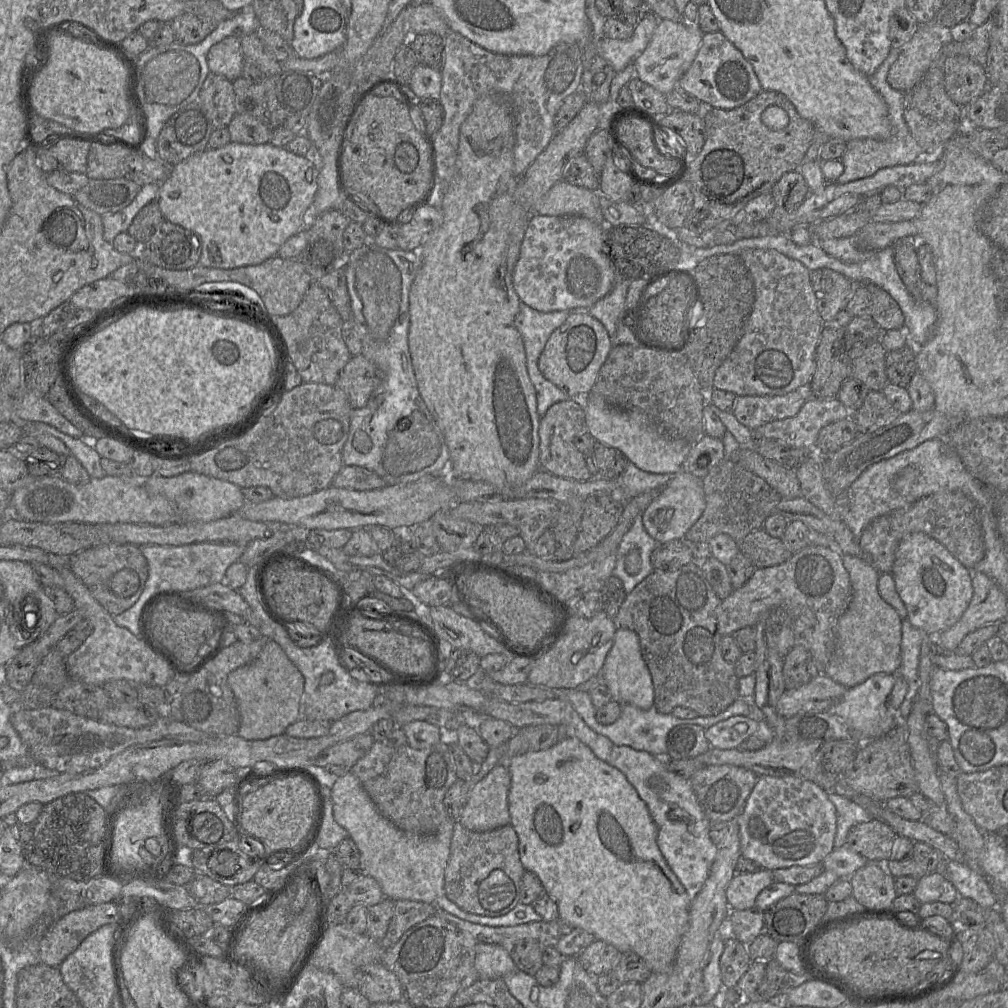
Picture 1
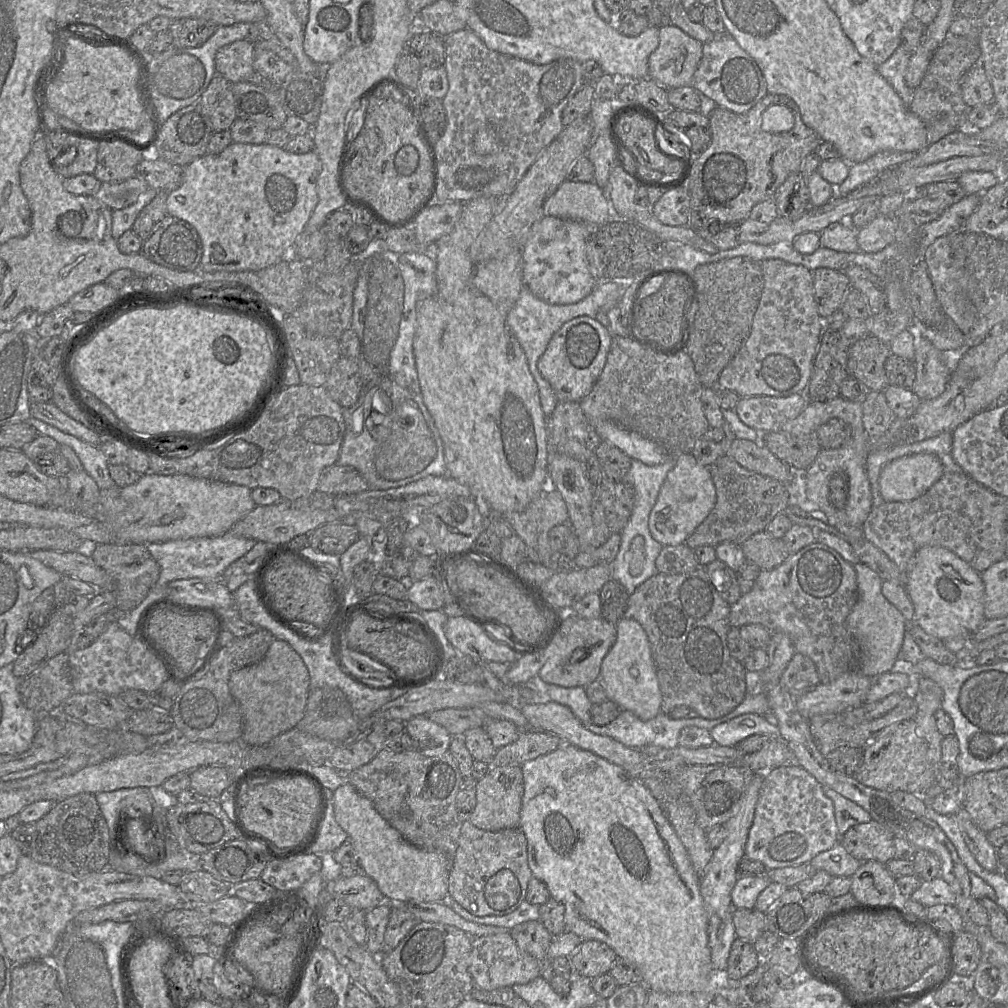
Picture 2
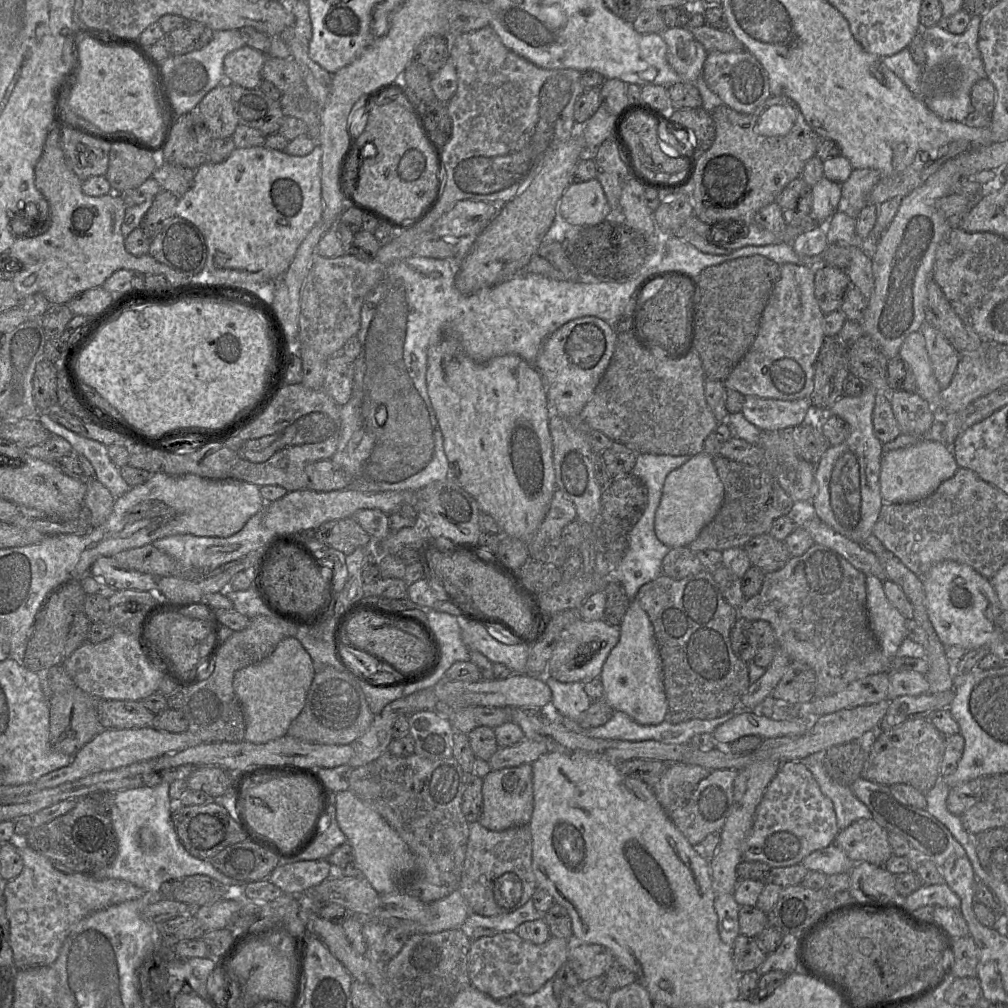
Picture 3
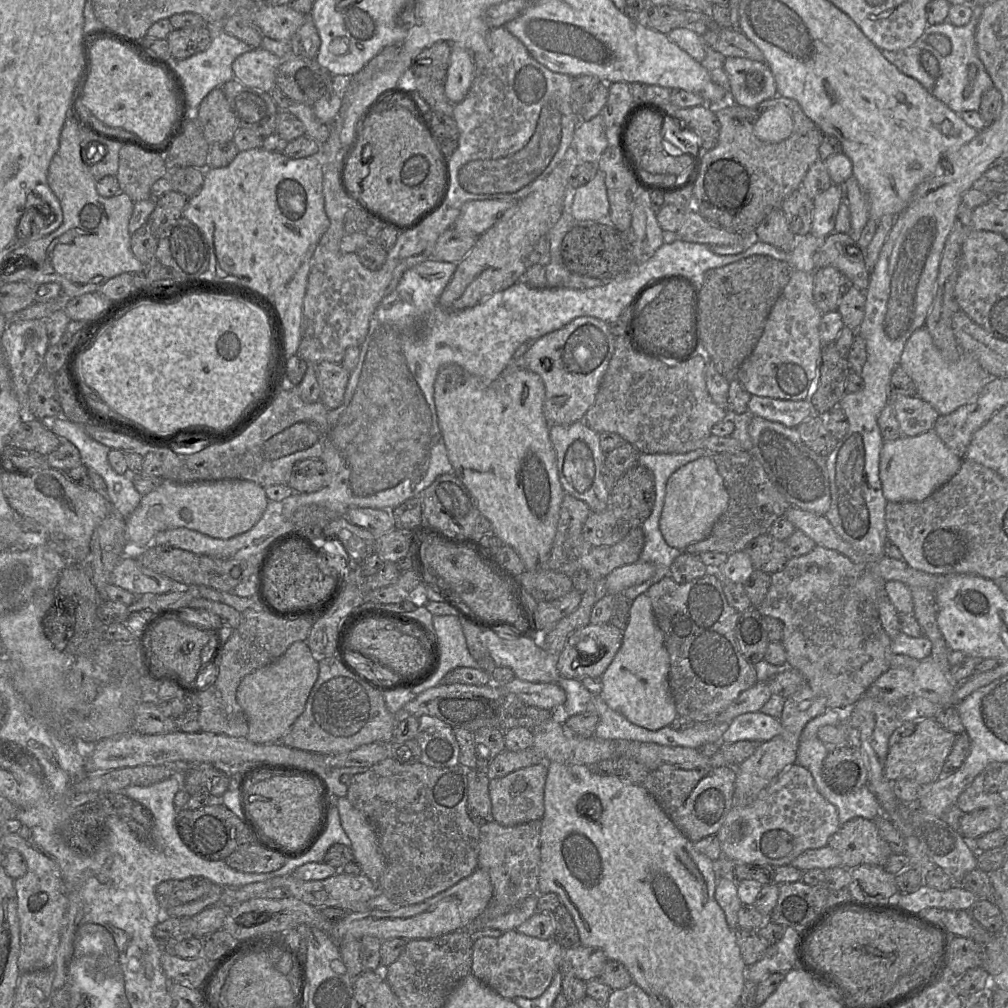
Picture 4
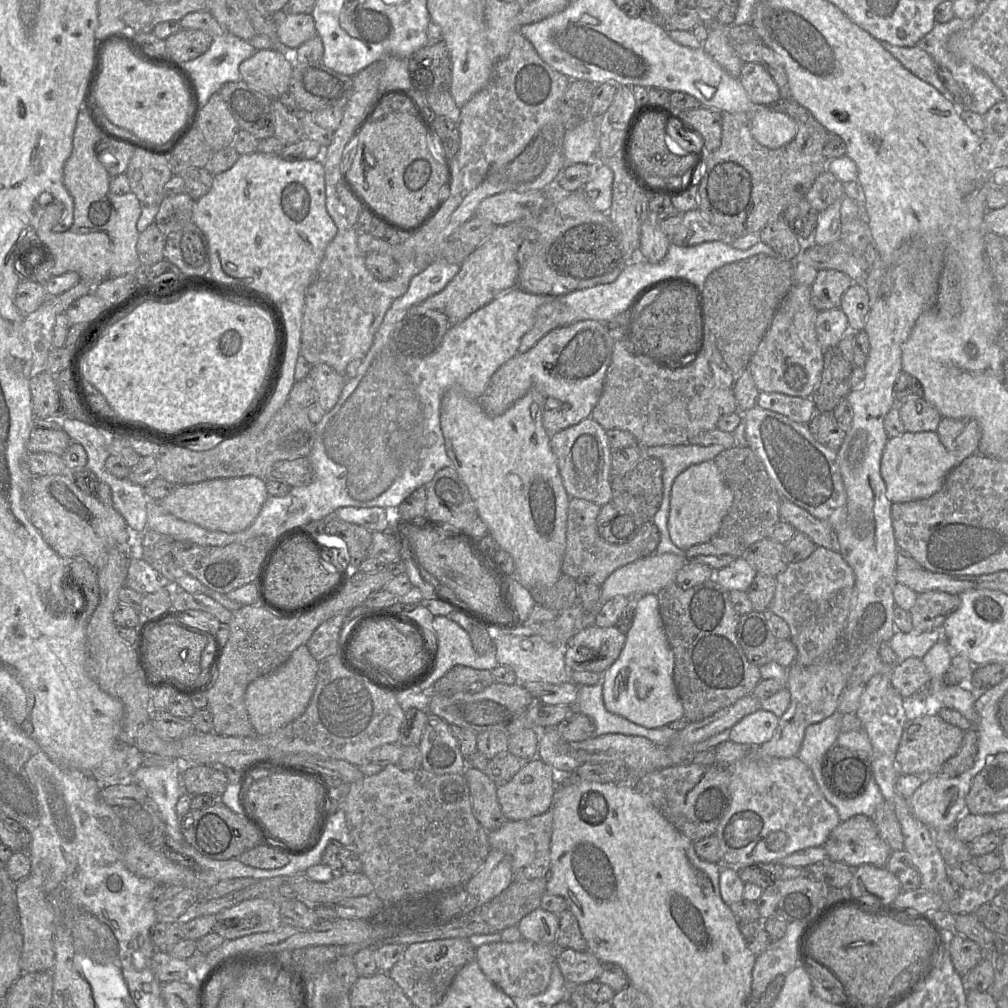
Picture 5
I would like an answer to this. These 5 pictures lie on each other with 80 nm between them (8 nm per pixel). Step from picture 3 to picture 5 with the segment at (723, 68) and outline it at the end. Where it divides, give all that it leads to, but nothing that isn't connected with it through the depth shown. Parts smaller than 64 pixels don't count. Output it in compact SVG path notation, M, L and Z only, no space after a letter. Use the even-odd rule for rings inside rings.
M743 63L739 80L750 100L755 104L770 106L781 99L776 82L760 64Z

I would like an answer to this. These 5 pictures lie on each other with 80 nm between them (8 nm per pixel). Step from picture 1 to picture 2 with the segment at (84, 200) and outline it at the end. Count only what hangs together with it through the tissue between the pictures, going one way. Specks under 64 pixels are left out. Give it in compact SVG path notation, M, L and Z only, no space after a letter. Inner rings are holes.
M129 178L122 182L104 182L94 197L111 210L120 210L136 202L139 195L149 189L141 178Z

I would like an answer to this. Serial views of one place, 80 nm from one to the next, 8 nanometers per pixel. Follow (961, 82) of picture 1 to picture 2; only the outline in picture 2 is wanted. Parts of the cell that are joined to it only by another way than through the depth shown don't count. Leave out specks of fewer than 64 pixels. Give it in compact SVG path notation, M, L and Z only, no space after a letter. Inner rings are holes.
M981 64L966 72L961 84L962 97L968 108L987 104L994 100L992 85Z

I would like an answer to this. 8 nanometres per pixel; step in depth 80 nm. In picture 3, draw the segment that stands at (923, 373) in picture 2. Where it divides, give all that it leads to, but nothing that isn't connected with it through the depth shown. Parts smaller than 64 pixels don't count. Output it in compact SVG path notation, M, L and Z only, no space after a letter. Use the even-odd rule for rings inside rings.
M923 322L920 331L932 365L934 376L941 390L946 389L957 369L960 354L942 333Z

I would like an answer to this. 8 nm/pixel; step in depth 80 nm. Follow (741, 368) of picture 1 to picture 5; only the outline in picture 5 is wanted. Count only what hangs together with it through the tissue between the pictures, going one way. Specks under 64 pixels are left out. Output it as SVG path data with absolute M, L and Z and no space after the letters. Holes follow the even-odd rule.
M794 284L780 303L748 370L760 392L812 398L823 369L823 349L816 333L818 311L811 304L811 286Z

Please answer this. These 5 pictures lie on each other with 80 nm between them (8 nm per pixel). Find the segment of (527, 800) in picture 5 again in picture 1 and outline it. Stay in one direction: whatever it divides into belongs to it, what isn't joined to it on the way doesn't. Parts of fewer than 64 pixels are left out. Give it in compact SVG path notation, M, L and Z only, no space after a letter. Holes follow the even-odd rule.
M506 763L495 766L471 788L458 821L474 832L491 831L510 824L510 784Z

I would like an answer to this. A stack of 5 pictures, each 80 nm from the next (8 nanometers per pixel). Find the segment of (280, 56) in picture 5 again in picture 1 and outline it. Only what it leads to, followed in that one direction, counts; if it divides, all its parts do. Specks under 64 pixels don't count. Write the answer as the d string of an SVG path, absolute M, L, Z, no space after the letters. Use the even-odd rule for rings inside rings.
M229 36L212 45L207 53L211 73L222 75L233 82L241 76L244 57L239 36Z

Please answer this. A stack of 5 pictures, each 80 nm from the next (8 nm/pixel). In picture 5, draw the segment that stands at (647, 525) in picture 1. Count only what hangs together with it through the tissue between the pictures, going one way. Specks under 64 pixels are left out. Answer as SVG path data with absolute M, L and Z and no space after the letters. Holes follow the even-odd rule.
M714 461L689 466L674 480L670 492L667 528L672 543L682 550L709 541L719 530L733 503L733 493Z

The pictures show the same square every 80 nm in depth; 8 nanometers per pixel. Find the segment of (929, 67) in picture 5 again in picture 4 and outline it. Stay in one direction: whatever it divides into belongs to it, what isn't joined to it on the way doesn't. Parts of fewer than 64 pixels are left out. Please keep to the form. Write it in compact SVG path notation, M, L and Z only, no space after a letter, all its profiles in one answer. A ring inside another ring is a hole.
M911 46L901 51L882 50L883 56L903 74L919 81L922 86L932 90L935 79L923 67L921 63L922 50L917 46Z

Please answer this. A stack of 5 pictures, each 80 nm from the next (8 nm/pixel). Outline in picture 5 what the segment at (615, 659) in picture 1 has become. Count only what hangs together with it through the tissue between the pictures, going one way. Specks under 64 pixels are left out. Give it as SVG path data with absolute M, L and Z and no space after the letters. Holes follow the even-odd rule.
M655 594L639 598L633 624L616 661L602 674L606 709L646 728L668 726L684 717L674 684L674 654L668 644Z

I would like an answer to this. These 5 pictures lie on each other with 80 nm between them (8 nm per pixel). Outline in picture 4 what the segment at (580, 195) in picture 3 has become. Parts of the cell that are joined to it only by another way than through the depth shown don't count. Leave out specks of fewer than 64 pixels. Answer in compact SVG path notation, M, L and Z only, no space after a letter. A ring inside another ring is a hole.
M597 170L595 177L587 184L567 192L564 211L578 222L602 221L608 218L610 204L605 185L605 174Z

